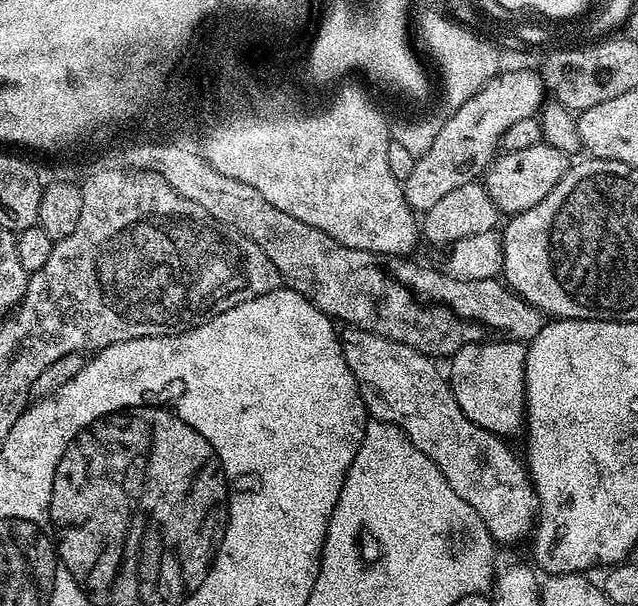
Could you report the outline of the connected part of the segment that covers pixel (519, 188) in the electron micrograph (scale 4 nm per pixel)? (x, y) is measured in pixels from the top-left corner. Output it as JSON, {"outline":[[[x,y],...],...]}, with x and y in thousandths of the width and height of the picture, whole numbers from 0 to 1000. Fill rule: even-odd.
{"outline":[[[845,238],[834,244],[815,244],[809,251],[787,251],[770,266],[760,289],[759,305],[765,323],[781,340],[788,355],[804,356],[846,337],[865,310],[887,287],[890,279],[889,256],[871,244]]]}

